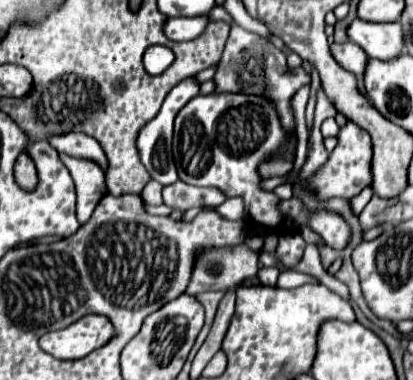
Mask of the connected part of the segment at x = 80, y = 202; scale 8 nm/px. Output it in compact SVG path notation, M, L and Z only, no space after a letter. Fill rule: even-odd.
M61 154L61 162L73 176L77 192L77 220L79 224L85 224L97 202L107 194L103 170L101 166L95 166L95 162L87 162L87 158L71 158L69 154Z

